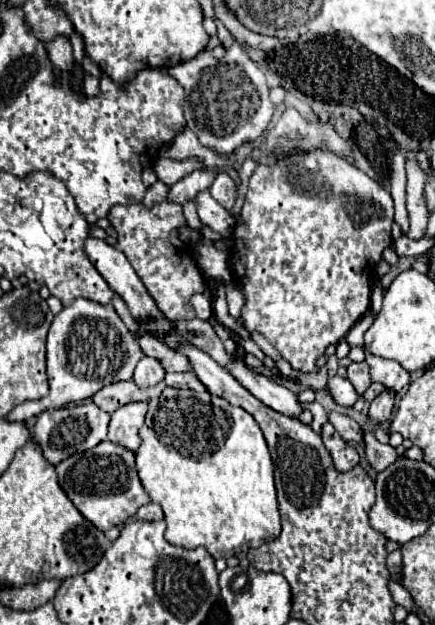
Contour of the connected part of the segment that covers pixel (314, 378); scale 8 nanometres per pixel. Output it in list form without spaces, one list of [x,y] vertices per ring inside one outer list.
[[[252,333],[252,339],[256,341],[256,345],[276,363],[276,367],[286,375],[286,377],[290,377],[290,379],[294,379],[294,381],[298,381],[302,387],[308,387],[308,389],[314,389],[314,391],[318,391],[318,389],[326,389],[326,381],[328,381],[328,371],[326,371],[326,367],[320,367],[316,373],[300,373],[300,371],[296,371],[296,369],[292,369],[290,365],[288,365],[288,361],[284,361],[282,357],[280,357],[280,353],[276,353],[276,349],[272,349],[272,345],[260,335],[260,333]]]

